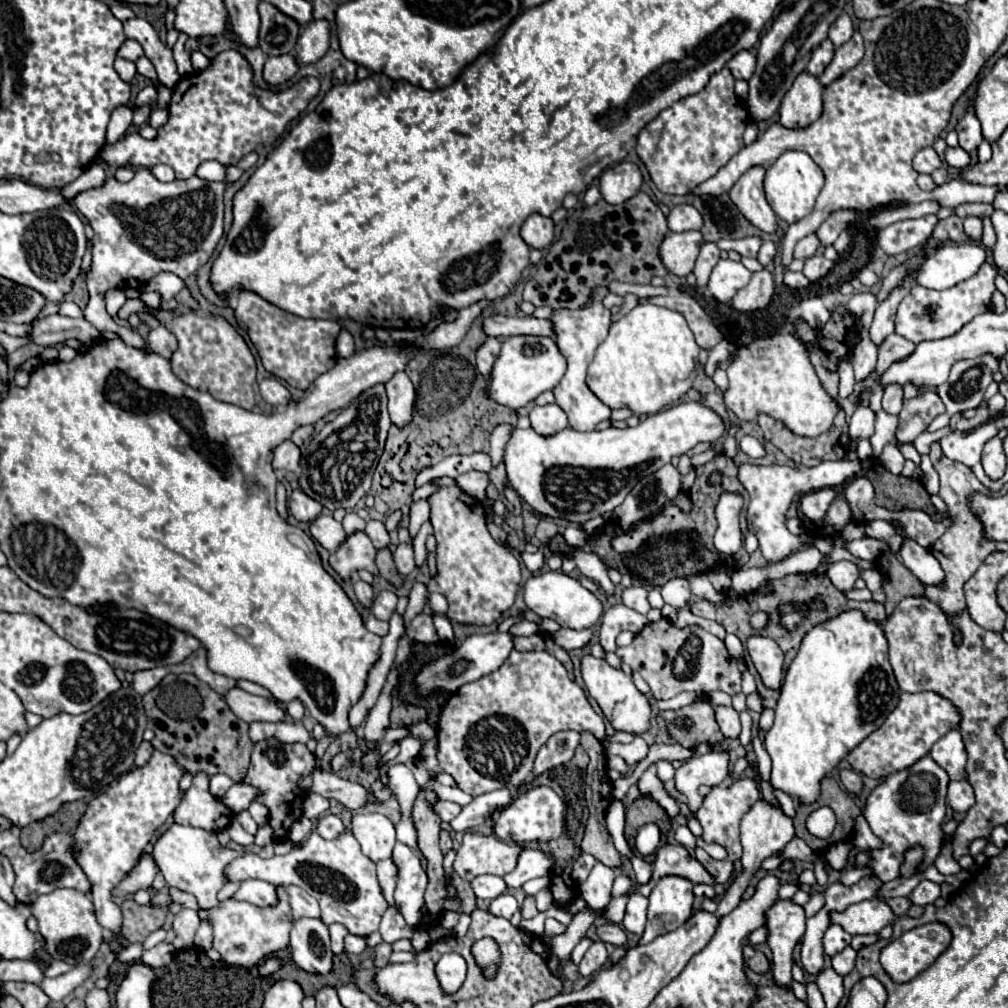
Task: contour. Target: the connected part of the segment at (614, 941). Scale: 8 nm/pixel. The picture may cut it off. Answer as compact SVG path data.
M603 923L599 925L599 939L611 945L625 945L627 931L623 931L623 927L617 923Z

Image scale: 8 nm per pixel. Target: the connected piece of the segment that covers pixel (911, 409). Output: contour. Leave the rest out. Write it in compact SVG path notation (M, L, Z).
M931 389L921 391L917 397L909 401L903 401L903 409L899 415L897 441L911 443L941 413L945 413L945 405L941 403L939 395Z

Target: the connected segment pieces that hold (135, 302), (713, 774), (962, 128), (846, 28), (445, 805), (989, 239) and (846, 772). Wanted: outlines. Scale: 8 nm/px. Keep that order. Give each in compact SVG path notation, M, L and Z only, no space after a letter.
M129 299L129 301L125 301L125 305L119 309L119 313L117 313L117 317L119 319L127 319L131 313L143 313L143 311L149 311L139 299Z
M713 749L697 759L687 761L683 767L675 771L675 789L689 799L689 807L693 811L699 809L699 785L709 785L715 787L725 781L729 775L729 761L727 753Z
M967 113L955 127L955 131L959 133L959 147L963 147L967 153L977 151L979 143L983 141L981 135L981 125L979 119L973 113Z
M843 13L843 15L831 25L831 29L829 29L829 39L833 41L835 47L839 47L839 45L847 43L847 41L851 39L851 35L853 35L851 17L849 17L847 13Z
M437 801L431 809L439 815L439 819L441 819L443 823L449 823L449 821L461 811L461 807L459 807L457 803L451 803L451 801Z
M983 217L983 239L981 239L981 243L987 249L993 249L993 245L995 245L995 229L993 229L989 217Z
M843 769L841 771L841 783L845 785L847 791L851 791L855 795L859 795L863 791L863 781L861 781L861 777L853 769Z

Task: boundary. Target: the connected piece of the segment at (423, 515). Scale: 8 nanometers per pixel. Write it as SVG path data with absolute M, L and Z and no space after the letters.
M425 499L421 501L415 501L411 505L411 511L409 511L409 531L413 531L417 535L419 527L429 521L429 503Z

